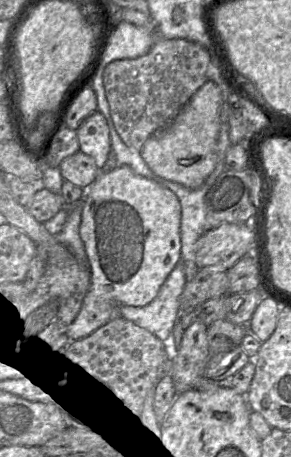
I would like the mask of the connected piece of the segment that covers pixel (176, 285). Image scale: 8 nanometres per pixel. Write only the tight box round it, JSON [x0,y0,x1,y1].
[118,261,185,346]

